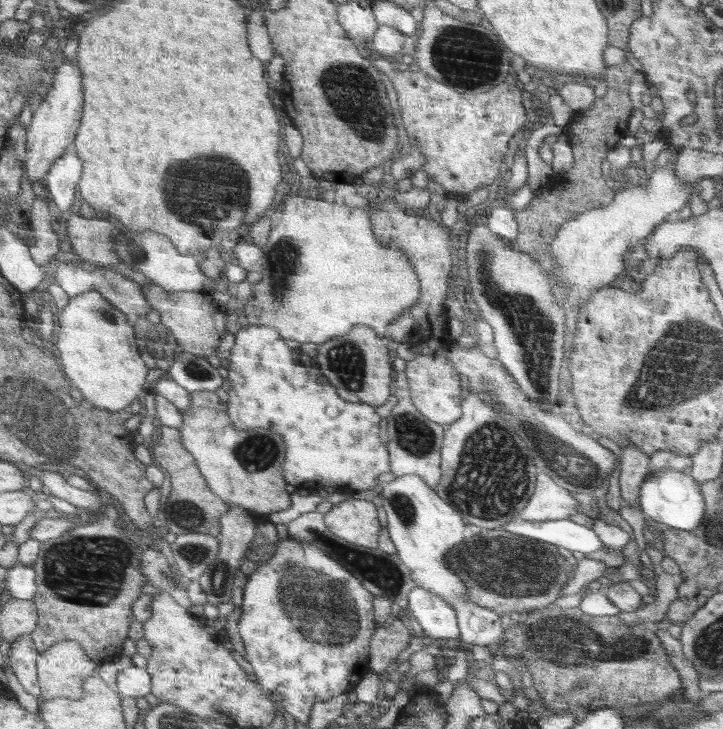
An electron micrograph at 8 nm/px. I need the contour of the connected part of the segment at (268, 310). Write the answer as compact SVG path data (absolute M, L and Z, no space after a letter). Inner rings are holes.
M302 196L290 198L286 202L286 210L282 212L280 222L270 230L270 238L268 238L266 246L262 248L262 252L268 256L268 266L264 268L264 276L262 276L260 282L252 284L251 294L243 307L246 320L248 320L250 325L270 325L279 331L281 337L295 346L304 342L322 344L326 340L330 340L330 338L334 339L334 336L338 338L339 336L346 335L352 327L360 325L372 327L377 335L386 336L388 334L388 324L396 317L399 317L400 314L406 312L407 308L412 307L414 303L418 302L420 291L422 290L420 288L419 277L415 275L415 270L412 269L408 257L402 253L402 248L399 248L393 242L384 243L375 239L374 226L371 224L370 213L368 213L367 209L364 210L357 207L346 208L346 205L340 205L340 208L336 208L334 204L336 203L331 200L326 202L322 200L320 202L320 200L312 200L312 198L308 198L304 202ZM268 250L272 250L272 294L270 294L270 252Z

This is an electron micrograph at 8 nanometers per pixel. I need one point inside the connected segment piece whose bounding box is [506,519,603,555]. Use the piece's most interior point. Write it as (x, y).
(565, 533)

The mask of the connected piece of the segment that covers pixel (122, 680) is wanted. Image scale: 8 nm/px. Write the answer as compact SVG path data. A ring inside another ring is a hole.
M126 662L125 668L117 674L114 685L116 690L123 697L132 697L135 700L153 694L153 677L148 666L140 667L133 662Z

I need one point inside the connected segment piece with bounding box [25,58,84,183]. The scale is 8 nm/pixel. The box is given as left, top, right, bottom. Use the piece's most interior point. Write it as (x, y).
(54, 130)

